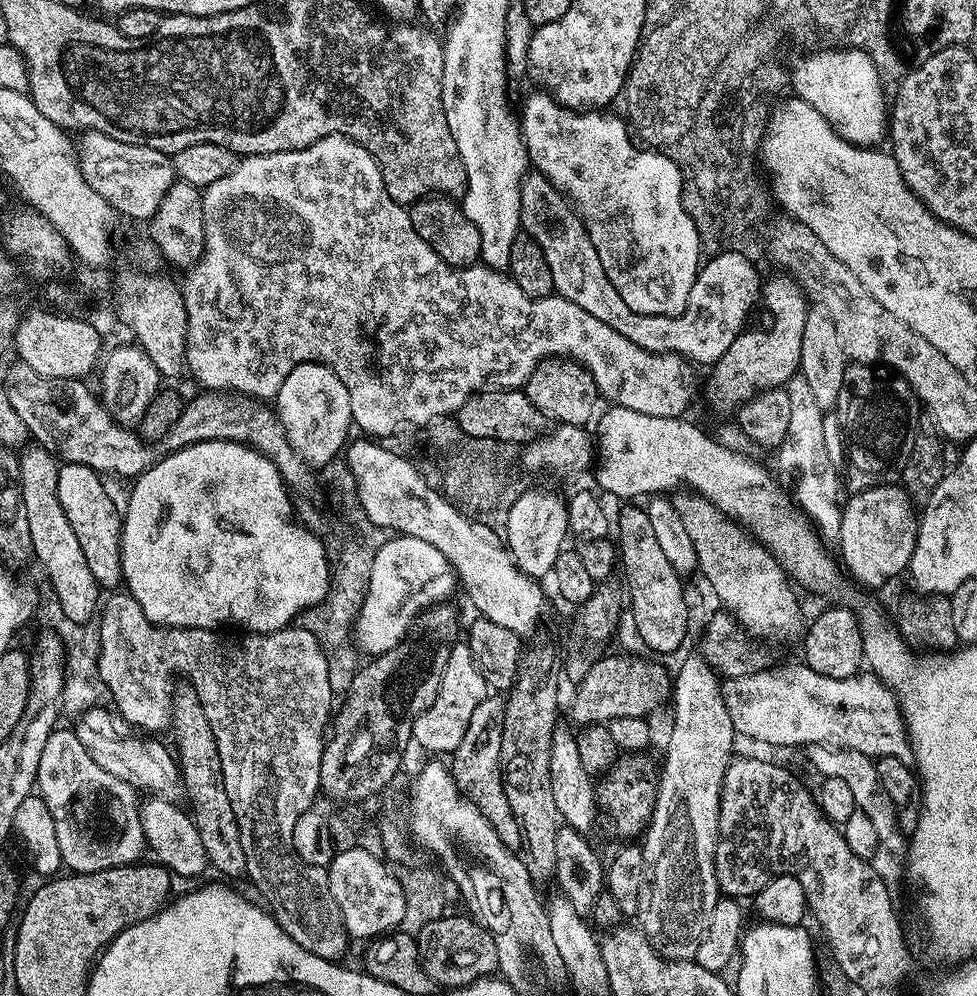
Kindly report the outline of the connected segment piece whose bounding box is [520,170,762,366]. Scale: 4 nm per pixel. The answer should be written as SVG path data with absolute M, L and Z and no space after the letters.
M535 170L529 171L524 177L524 181L520 184L520 227L527 235L531 236L534 242L538 242L538 246L542 250L542 254L546 258L546 264L550 266L550 278L552 279L552 287L555 295L566 298L570 302L574 302L574 306L582 306L582 310L586 310L586 314L594 314L594 318L598 318L598 322L606 322L606 326L610 326L614 330L618 330L618 334L622 334L626 338L630 338L630 342L634 342L638 346L642 346L642 350L650 350L651 352L675 352L677 356L683 356L685 360L693 362L695 365L708 364L707 366L715 366L722 358L722 354L726 354L726 350L730 350L730 342L734 342L734 338L738 338L738 334L743 332L749 323L748 315L752 312L752 307L758 304L762 296L762 276L756 273L756 268L740 253L740 250L716 254L711 258L703 261L702 267L696 273L696 281L690 290L690 298L686 302L686 310L680 312L676 316L659 316L658 314L638 314L638 310L630 310L630 306L626 306L626 302L622 302L622 294L618 294L618 290L614 290L614 286L610 282L610 278L606 278L606 270L602 270L602 258L598 258L598 250L594 250L594 242L590 242L590 234L584 225L584 219L580 217L576 211L573 201L569 200L565 193L556 188L551 181L547 180L542 173Z

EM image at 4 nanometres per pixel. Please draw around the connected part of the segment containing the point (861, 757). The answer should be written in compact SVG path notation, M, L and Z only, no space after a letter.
M825 744L807 745L806 752L808 752L808 760L812 763L813 770L820 772L821 777L837 776L842 778L842 782L847 782L850 785L857 809L864 812L866 818L870 818L870 823L874 825L880 848L883 851L888 851L892 856L903 857L906 852L906 834L900 828L896 811L890 802L890 794L886 794L886 790L882 790L882 782L878 778L876 769L876 760L866 754L858 754L854 750L828 748Z

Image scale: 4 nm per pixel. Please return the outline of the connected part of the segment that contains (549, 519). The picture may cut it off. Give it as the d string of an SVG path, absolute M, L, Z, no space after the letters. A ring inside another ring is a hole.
M529 487L520 493L511 510L505 515L504 538L512 560L520 572L535 580L549 577L558 554L565 547L564 540L569 535L569 514L565 497L544 492L540 488Z

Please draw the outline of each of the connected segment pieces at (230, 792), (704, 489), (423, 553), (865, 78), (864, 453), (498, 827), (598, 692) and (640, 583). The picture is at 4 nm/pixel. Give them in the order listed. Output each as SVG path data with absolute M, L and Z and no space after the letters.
M116 590L109 596L112 597L108 601L107 599L103 601L98 612L100 654L96 668L100 672L101 685L106 689L106 692L108 687L108 692L112 695L113 702L111 701L111 703L120 719L144 734L160 734L163 728L165 731L172 723L172 694L174 691L172 679L175 676L188 676L187 683L196 689L198 702L202 704L202 710L210 722L210 730L214 730L218 758L220 759L220 779L226 790L226 798L230 798L230 806L234 806L234 818L238 822L238 830L242 834L242 850L246 850L247 879L250 878L256 883L257 890L264 895L265 901L263 900L263 903L267 905L270 912L270 907L272 907L271 915L282 926L282 930L286 930L286 934L290 934L290 938L294 938L294 942L298 942L298 946L310 950L310 954L318 954L318 958L339 961L340 955L347 950L348 944L350 945L350 937L344 925L342 914L338 910L338 902L334 902L334 894L330 894L328 870L302 862L302 858L298 858L295 850L292 849L294 822L298 822L301 814L317 803L316 796L318 797L320 792L320 763L326 743L326 729L329 727L330 717L334 712L334 697L330 690L330 670L326 662L326 654L322 650L318 638L314 638L314 634L310 630L299 626L289 626L277 632L232 634L236 636L223 636L225 634L223 631L211 628L161 628L148 621L146 614L142 614L142 606L138 606L136 599L129 596L127 591Z
M608 406L605 409L605 412L603 409L598 416L600 425L594 428L594 444L598 449L598 455L594 460L594 473L596 472L596 480L600 483L601 493L613 492L616 496L628 496L624 498L636 498L632 496L644 498L649 494L680 490L687 486L691 491L711 500L721 512L739 521L753 537L759 538L769 549L774 550L777 557L793 556L794 559L800 560L800 572L810 583L835 582L837 561L835 559L832 561L820 547L821 537L810 527L808 517L797 511L790 503L786 488L784 493L783 486L758 461L751 460L750 457L743 456L742 453L735 452L724 444L719 444L714 437L707 436L698 425L691 424L688 418L679 416L654 418L650 414L638 414L638 410L615 406Z
M399 534L393 535L392 540L388 540L379 549L375 549L372 557L372 569L370 570L370 582L366 590L366 598L360 607L360 613L354 617L354 639L357 649L365 657L371 658L380 656L386 650L394 650L402 638L412 628L416 617L424 611L425 608L431 608L433 604L438 604L449 599L452 591L457 591L458 577L452 563L430 542L422 542L422 538L410 538Z
M828 46L823 50L816 51L820 52L812 52L809 56L802 57L795 68L794 66L792 68L790 86L792 90L796 90L795 95L810 106L814 106L814 110L818 110L818 114L822 114L822 118L826 118L826 122L830 122L830 126L844 140L849 140L858 148L870 148L879 145L879 140L883 136L885 139L890 128L890 108L886 100L884 104L886 88L870 58L870 54L863 52L860 48L842 48L839 46Z
M849 363L834 411L851 444L846 452L847 487L861 492L875 484L893 483L910 458L918 437L916 419L922 416L922 405L907 378L870 364Z
M489 694L482 702L478 702L473 716L470 717L470 726L466 726L466 734L462 734L462 742L458 742L456 751L451 753L450 771L460 791L476 803L482 814L486 814L502 842L516 846L520 843L518 821L514 818L514 810L510 810L510 802L506 802L506 790L500 777L504 700L496 696L499 695Z
M604 656L589 663L577 684L580 685L572 696L571 721L576 726L608 724L627 716L644 718L670 696L670 676L664 673L662 665L648 660L627 660L624 656Z
M628 502L620 512L620 517L615 517L614 528L620 531L618 539L618 564L624 568L624 580L628 583L628 604L632 607L632 624L640 635L640 640L652 652L676 652L680 643L688 636L688 600L684 597L685 581L676 573L674 566L666 559L666 554L654 535L654 529L648 517L647 507L635 508L635 503Z

